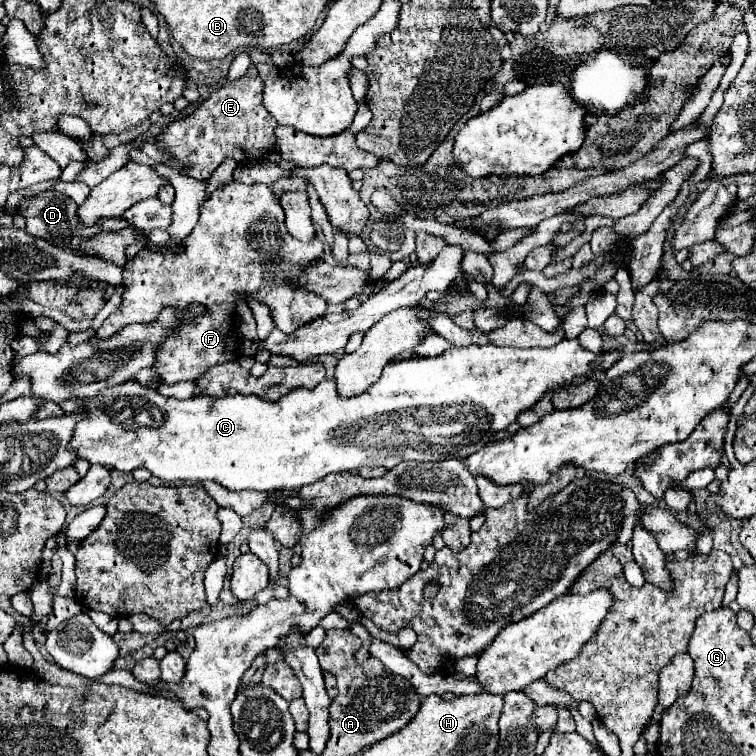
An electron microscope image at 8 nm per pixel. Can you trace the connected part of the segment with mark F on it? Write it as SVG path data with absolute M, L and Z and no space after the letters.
M228 182L220 188L216 188L208 200L204 200L200 208L200 220L194 226L194 230L186 236L184 240L184 252L166 256L160 252L152 252L150 248L142 248L126 266L124 266L124 282L126 290L122 294L122 310L116 314L110 314L104 324L98 328L96 336L98 338L110 338L114 332L124 328L126 324L134 322L152 322L156 314L162 310L164 304L184 308L192 302L200 302L208 308L206 318L198 318L194 324L180 326L172 336L166 338L166 342L158 350L158 360L156 360L156 370L160 378L168 384L180 382L180 380L198 380L204 370L208 370L214 364L222 364L232 360L232 356L238 352L240 337L235 330L235 322L232 320L236 312L236 294L250 292L254 298L262 300L264 304L270 306L272 318L278 330L282 332L294 332L296 328L324 316L326 312L326 302L316 296L308 294L306 290L292 290L292 286L286 282L288 278L294 278L300 268L306 264L312 264L320 260L324 244L316 238L310 244L304 244L300 240L294 240L286 226L284 226L284 212L278 202L278 196L270 190L266 184L240 184L240 182Z

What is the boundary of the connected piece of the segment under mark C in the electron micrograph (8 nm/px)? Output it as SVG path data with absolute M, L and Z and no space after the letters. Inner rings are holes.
M562 340L560 344L556 344L552 348L514 348L514 346L496 346L496 344L484 344L484 346L470 344L466 348L448 348L448 352L442 352L436 358L420 358L418 356L418 358L390 362L382 370L380 380L376 384L372 384L366 392L362 392L360 396L354 396L354 398L342 398L336 392L336 380L334 378L326 378L326 380L322 380L312 390L296 388L296 390L288 392L286 396L282 396L276 402L272 402L272 400L258 400L258 396L244 396L241 394L224 396L222 398L194 396L194 398L188 398L188 400L178 400L178 398L156 394L148 386L142 386L142 384L136 384L136 382L130 380L126 384L120 384L120 386L114 386L114 388L106 388L106 390L100 392L100 396L94 396L94 398L86 400L84 410L88 412L88 416L80 424L76 424L70 448L74 448L78 452L78 458L88 460L90 464L102 464L102 466L108 466L108 468L116 468L120 472L132 472L134 468L146 468L146 470L152 472L152 476L160 478L166 484L212 480L212 482L218 482L220 486L224 486L228 490L296 490L296 488L302 488L306 484L314 484L314 482L322 480L326 474L358 470L362 466L386 466L386 468L394 468L402 460L416 460L416 462L432 460L432 462L438 462L438 460L444 460L444 458L450 458L450 456L454 456L458 460L464 460L466 456L476 452L482 444L492 442L494 434L498 430L504 430L506 426L516 422L516 416L522 410L532 408L546 390L562 388L562 386L570 384L572 378L588 378L596 370L608 370L616 360L618 360L616 352L606 352L600 358L600 356L588 352L588 350L582 350L576 340Z

